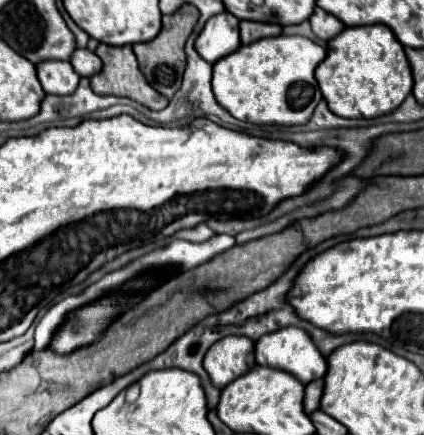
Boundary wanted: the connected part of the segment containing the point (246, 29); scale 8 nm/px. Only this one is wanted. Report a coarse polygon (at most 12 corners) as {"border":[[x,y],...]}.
{"border":[[240,21],[242,45],[280,35],[282,25]]}

